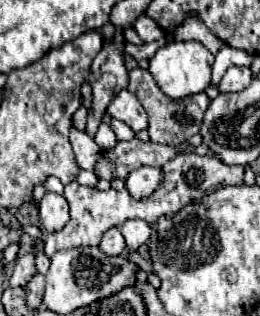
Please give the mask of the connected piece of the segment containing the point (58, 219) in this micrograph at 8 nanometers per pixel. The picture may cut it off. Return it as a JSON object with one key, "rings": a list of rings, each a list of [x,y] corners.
{"rings":[[[46,192],[38,204],[38,210],[40,210],[40,222],[48,232],[56,232],[64,228],[64,224],[68,222],[68,202],[60,194]]]}

